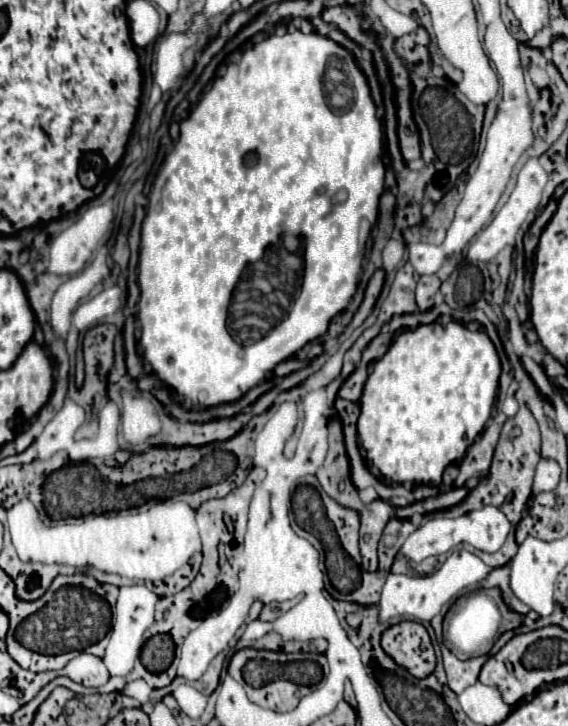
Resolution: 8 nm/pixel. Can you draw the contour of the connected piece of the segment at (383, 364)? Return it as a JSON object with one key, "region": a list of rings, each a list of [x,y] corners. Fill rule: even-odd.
{"region":[[[435,322],[401,332],[385,356],[373,364],[359,400],[361,416],[357,434],[365,458],[369,458],[385,482],[439,486],[443,470],[465,456],[469,440],[473,440],[489,420],[499,374],[501,362],[485,332],[469,330],[459,322],[449,322],[445,328]]]}

